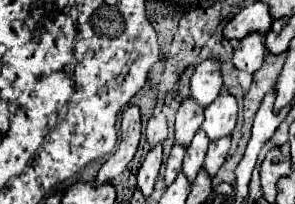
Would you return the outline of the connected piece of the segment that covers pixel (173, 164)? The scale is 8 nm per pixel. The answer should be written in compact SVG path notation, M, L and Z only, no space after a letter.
M178 144L172 146L170 158L166 160L166 172L164 172L164 176L166 176L166 184L170 184L170 182L176 178L176 174L180 172L184 154L186 154L186 148L184 148L184 146L178 146Z

